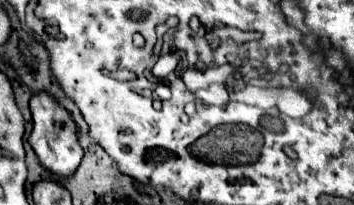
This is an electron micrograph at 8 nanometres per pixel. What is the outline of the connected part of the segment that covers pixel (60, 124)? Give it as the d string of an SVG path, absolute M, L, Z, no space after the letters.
M44 90L36 92L30 98L30 110L32 110L32 120L34 120L30 144L36 150L42 166L58 176L70 176L72 170L78 168L82 154L84 154L82 146L78 144L78 128L70 116L70 112L64 106L60 106L52 94L48 94Z

